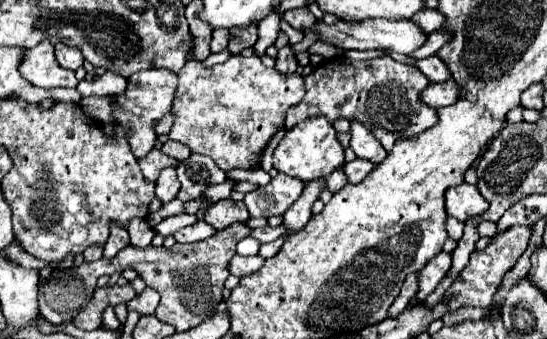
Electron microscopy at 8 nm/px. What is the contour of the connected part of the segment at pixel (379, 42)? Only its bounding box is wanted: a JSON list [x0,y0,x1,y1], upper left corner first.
[314,20,426,54]

